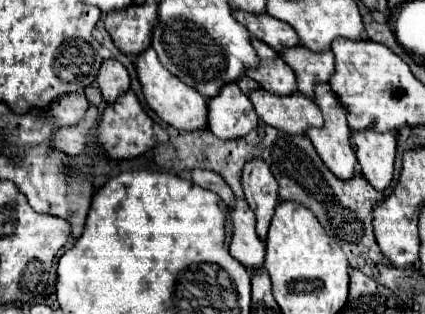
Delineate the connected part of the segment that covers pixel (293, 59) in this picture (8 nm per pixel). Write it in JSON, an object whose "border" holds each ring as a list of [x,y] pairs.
{"border":[[[292,47],[292,51],[282,51],[280,57],[292,67],[298,79],[298,91],[308,99],[314,99],[314,87],[318,83],[328,83],[334,75],[334,55],[332,51],[314,53],[306,47]]]}

